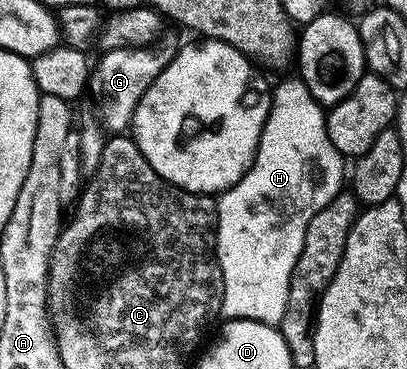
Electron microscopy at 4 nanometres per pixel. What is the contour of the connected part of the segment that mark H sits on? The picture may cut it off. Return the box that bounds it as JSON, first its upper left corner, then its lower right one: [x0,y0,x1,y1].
[215,77,345,325]

